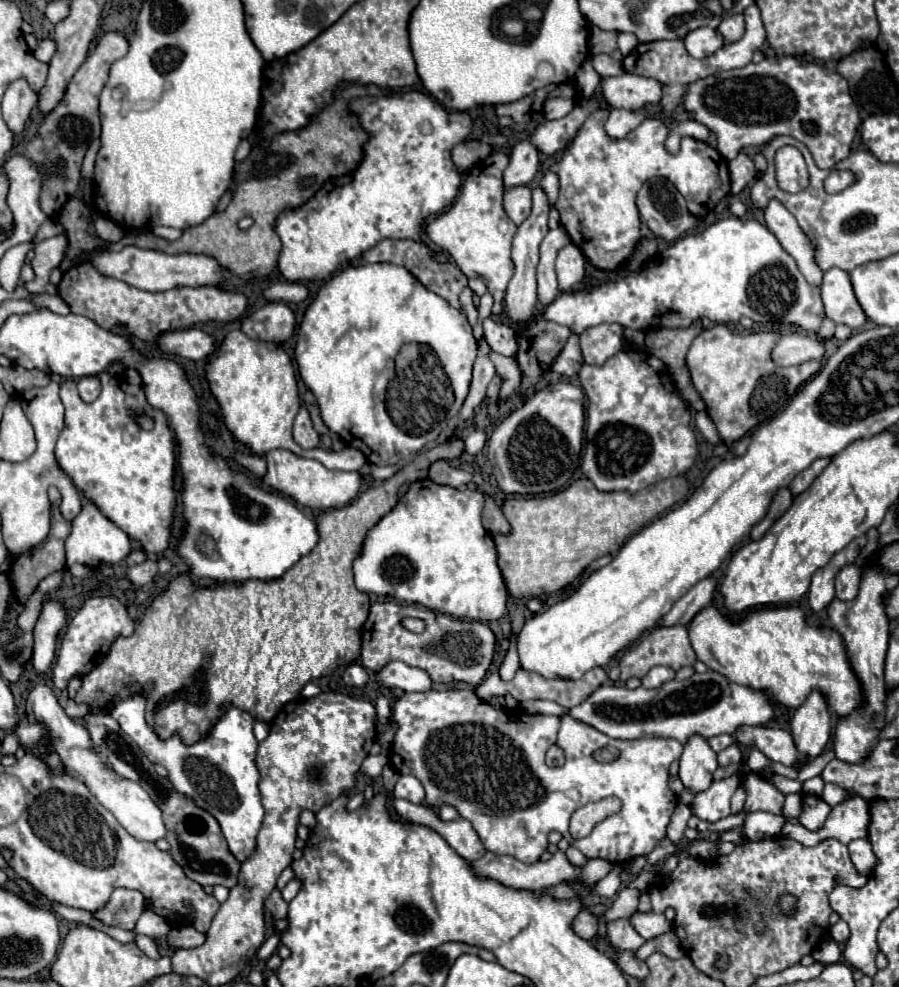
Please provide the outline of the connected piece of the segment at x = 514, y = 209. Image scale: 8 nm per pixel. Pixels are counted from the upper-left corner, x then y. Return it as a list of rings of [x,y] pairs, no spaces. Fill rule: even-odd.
[[[528,185],[504,189],[504,209],[516,225],[520,225],[528,217],[530,205],[532,205],[532,193]]]

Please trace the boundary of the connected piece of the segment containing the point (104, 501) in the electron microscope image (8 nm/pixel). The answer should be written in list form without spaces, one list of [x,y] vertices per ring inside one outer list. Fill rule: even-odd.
[[[106,371],[98,377],[102,381],[102,393],[92,403],[80,399],[72,379],[60,383],[60,399],[66,415],[64,429],[56,441],[56,461],[74,485],[130,539],[140,543],[146,553],[164,553],[170,547],[176,509],[176,455],[168,419],[146,401],[140,385],[130,385],[126,379],[112,377]],[[134,411],[148,413],[156,423],[154,429],[144,431],[138,427],[130,417]]]

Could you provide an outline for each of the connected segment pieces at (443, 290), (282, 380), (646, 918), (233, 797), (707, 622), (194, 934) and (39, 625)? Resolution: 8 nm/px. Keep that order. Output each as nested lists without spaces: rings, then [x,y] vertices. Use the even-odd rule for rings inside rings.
[[[382,239],[380,243],[376,243],[374,247],[370,247],[368,251],[362,253],[362,261],[364,263],[378,263],[378,261],[386,261],[386,263],[394,263],[394,265],[404,265],[406,269],[410,269],[410,273],[414,273],[414,277],[418,277],[422,281],[422,285],[426,285],[430,291],[438,293],[440,297],[446,297],[446,301],[450,301],[450,305],[460,307],[458,295],[460,291],[468,285],[466,275],[454,265],[454,261],[436,261],[434,257],[434,249],[422,241],[414,241],[414,239]]]
[[[230,331],[214,351],[210,361],[204,365],[204,371],[208,387],[222,409],[224,423],[236,441],[244,443],[254,455],[264,455],[272,449],[288,449],[292,453],[304,455],[304,449],[292,439],[292,423],[300,409],[300,397],[296,373],[286,351],[282,351],[276,345],[268,345],[266,341],[248,339],[242,331]]]
[[[634,913],[630,917],[630,923],[634,925],[634,929],[644,937],[644,939],[652,939],[664,933],[672,931],[672,923],[666,921],[664,915],[658,913]]]
[[[148,683],[138,693],[118,701],[112,707],[110,715],[120,723],[120,729],[142,749],[142,753],[152,763],[166,767],[168,781],[172,783],[176,793],[192,799],[200,809],[216,817],[222,835],[226,837],[228,851],[242,863],[254,851],[256,833],[264,819],[262,795],[258,789],[260,771],[256,767],[258,741],[252,733],[254,717],[236,705],[224,705],[220,717],[204,739],[192,745],[186,745],[178,733],[168,739],[160,739],[154,727],[144,719],[146,701],[152,689],[154,685]]]
[[[706,607],[692,619],[688,633],[696,657],[702,663],[706,663],[716,673],[722,673],[728,681],[746,685],[756,691],[764,691],[774,703],[780,703],[784,707],[798,709],[806,701],[810,691],[818,691],[824,695],[830,715],[834,715],[836,719],[844,719],[852,715],[856,707],[862,707],[866,703],[864,687],[852,669],[840,633],[832,627],[808,625],[808,615],[800,607],[764,607],[750,611],[742,621],[730,621],[718,609]]]
[[[174,927],[170,933],[168,933],[168,943],[172,949],[178,949],[178,947],[200,947],[204,941],[206,941],[206,933],[200,933],[196,931],[194,927]]]
[[[56,597],[48,599],[42,607],[42,613],[34,625],[34,659],[32,667],[34,671],[46,673],[54,661],[56,653],[56,639],[58,633],[68,625],[68,611],[64,609],[64,603]]]

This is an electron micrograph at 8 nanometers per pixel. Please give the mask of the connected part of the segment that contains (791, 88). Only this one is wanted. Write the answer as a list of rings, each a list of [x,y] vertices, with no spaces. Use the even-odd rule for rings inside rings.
[[[792,55],[762,59],[756,65],[746,65],[742,69],[722,71],[718,77],[698,79],[688,87],[688,105],[684,105],[690,117],[718,135],[718,151],[726,161],[732,161],[742,147],[748,145],[766,145],[776,135],[790,135],[802,141],[812,153],[816,165],[820,169],[832,169],[838,161],[850,155],[850,145],[856,137],[860,115],[858,107],[850,97],[850,89],[846,79],[824,65],[816,65],[810,61],[802,61]]]

